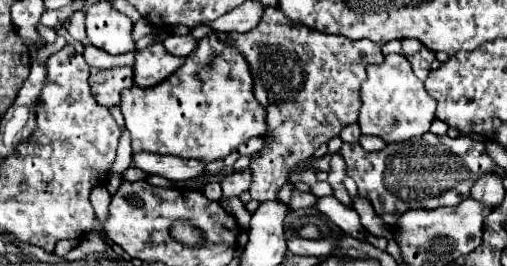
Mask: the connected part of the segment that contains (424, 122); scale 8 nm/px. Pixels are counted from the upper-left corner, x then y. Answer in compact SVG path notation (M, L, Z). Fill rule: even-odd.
M389 54L381 64L367 68L367 78L361 84L359 128L363 134L377 136L385 142L405 142L423 136L435 118L437 102L425 92L423 82L413 74L409 60L403 54Z

